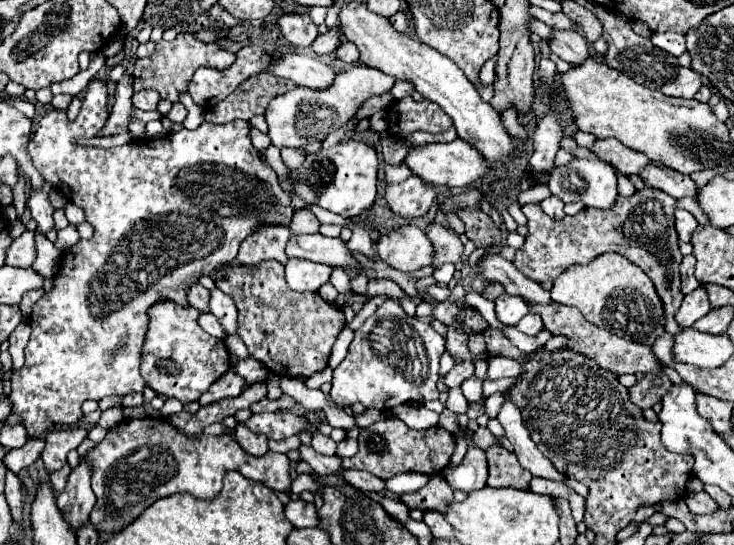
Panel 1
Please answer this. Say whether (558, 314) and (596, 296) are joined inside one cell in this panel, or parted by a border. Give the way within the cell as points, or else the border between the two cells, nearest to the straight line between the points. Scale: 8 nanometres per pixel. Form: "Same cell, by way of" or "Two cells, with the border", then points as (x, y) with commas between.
Two cells, with the border (552, 302), (577, 308), (587, 321), (590, 321), (593, 325), (598, 325), (601, 329), (614, 333), (617, 337), (651, 346)

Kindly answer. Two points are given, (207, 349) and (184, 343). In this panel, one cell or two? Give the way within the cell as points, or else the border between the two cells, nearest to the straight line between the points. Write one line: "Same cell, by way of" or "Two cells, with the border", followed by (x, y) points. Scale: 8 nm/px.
Same cell, by way of (195, 346)

